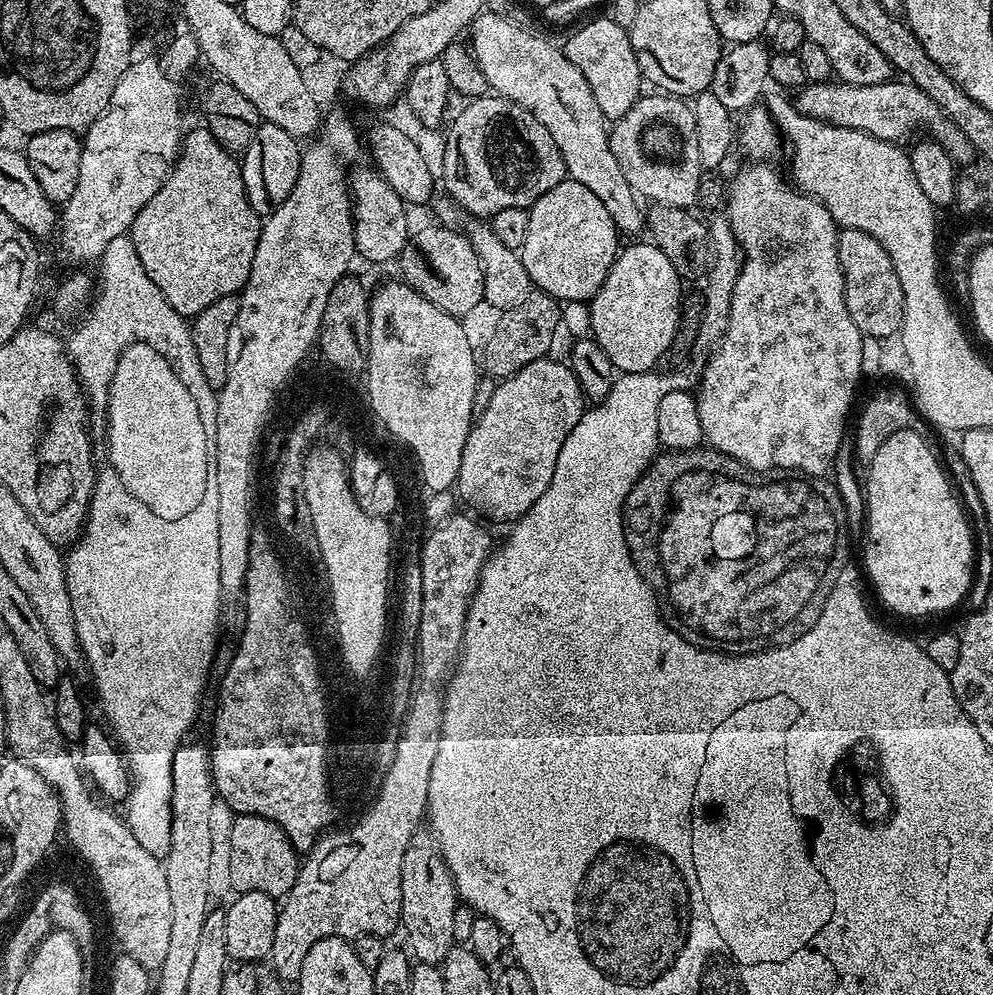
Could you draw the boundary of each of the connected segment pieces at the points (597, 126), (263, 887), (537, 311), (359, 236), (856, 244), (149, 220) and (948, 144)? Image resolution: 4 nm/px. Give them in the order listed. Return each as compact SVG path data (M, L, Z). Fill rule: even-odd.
M485 10L470 29L470 47L482 74L486 74L489 89L530 110L530 114L550 130L550 138L558 142L567 179L582 182L586 190L591 190L602 201L617 233L624 235L625 232L628 238L639 237L636 235L646 228L645 209L640 209L641 201L630 182L626 182L614 150L610 150L609 125L602 110L598 110L598 102L594 102L586 78L582 78L582 70L570 62L563 47L555 48L546 37L535 36L514 21Z
M235 815L232 826L230 877L237 895L260 892L281 897L296 884L300 858L277 823L261 815Z
M534 288L518 305L503 309L499 320L482 352L482 366L494 378L503 380L536 359L547 357L555 345L560 324L560 304L552 296Z
M364 168L353 176L351 173L350 176L354 242L356 251L361 257L365 256L372 264L384 264L387 260L395 261L406 246L410 235L409 209L404 200L398 198L395 190L386 183L379 171L369 168Z
M840 228L839 234L838 258L844 275L846 310L850 310L854 326L858 326L858 330L868 338L895 337L904 325L904 295L902 282L898 282L898 274L894 274L890 254L886 254L886 250L882 250L882 242L878 242L878 238L870 238L866 230Z
M200 126L185 135L176 167L168 176L168 181L142 206L138 218L134 218L130 235L142 267L150 274L150 282L166 294L166 302L178 310L185 318L194 318L210 302L218 302L223 296L235 296L250 278L250 266L254 262L254 250L258 250L258 238L262 227L262 217L253 210L246 198L244 179L240 169L241 161L233 153L227 152L218 142L216 135Z
M891 78L878 85L825 82L819 85L818 90L808 86L795 93L794 103L804 116L834 126L862 130L866 134L891 144L903 145L904 140L911 141L917 135L915 132L919 128L929 128L932 131L929 133L952 155L957 165L964 166L974 160L972 144L966 138L966 134L962 134L962 130L958 130L958 126L941 112L938 105L918 85L905 82L900 78Z

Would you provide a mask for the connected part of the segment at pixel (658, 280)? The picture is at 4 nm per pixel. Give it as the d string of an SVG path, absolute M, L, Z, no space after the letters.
M628 242L628 245L621 247L616 253L616 261L610 266L610 270L606 274L606 278L602 282L602 286L592 296L590 301L590 322L592 327L590 329L590 336L593 340L598 342L598 346L602 346L602 350L606 354L606 358L610 358L613 369L617 373L623 374L625 372L650 372L657 367L656 364L668 352L668 347L676 340L676 331L680 328L680 286L682 286L682 279L679 274L675 272L673 263L666 258L659 246L653 242L646 242L646 244L636 244L640 242Z

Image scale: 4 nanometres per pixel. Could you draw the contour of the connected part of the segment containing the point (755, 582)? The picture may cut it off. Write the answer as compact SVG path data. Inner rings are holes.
M707 446L691 448L688 452L665 451L657 455L652 461L652 467L647 472L640 473L636 484L624 500L624 537L628 553L633 566L640 572L640 577L652 589L661 609L663 619L668 627L675 630L678 635L691 644L706 648L713 652L725 654L747 654L762 652L765 648L775 648L782 644L789 644L796 640L822 614L826 606L826 598L836 587L836 568L840 567L840 560L844 558L844 548L756 548L756 488L772 488L780 480L780 475L775 476L750 476L748 472L741 471L736 464L732 464L716 449Z

